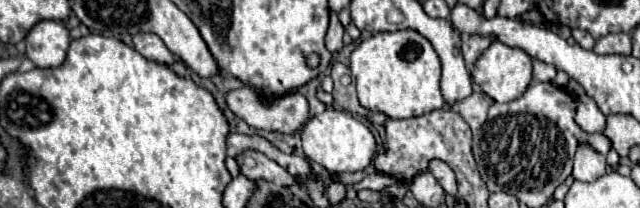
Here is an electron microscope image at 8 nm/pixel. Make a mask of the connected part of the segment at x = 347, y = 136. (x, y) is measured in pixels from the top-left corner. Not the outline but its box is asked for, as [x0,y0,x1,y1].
[301,108,377,174]

